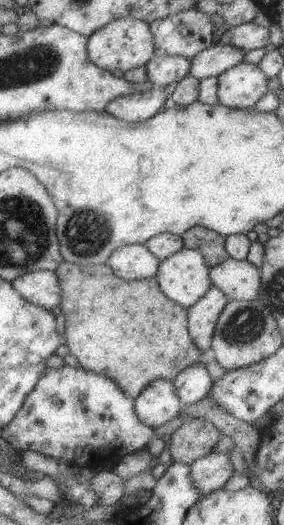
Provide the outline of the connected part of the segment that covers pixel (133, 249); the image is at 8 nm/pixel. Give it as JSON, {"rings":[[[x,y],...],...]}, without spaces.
{"rings":[[[145,244],[127,245],[111,255],[109,266],[126,281],[139,281],[158,275],[162,261]]]}

